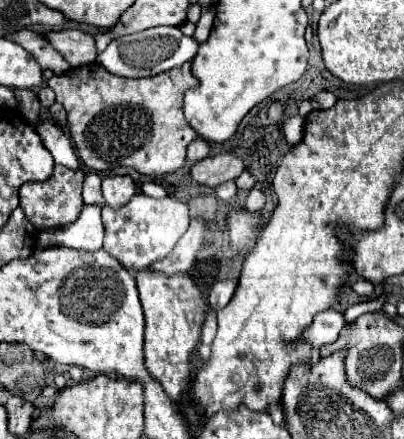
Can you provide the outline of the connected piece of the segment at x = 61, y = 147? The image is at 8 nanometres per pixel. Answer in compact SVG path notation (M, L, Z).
M39 116L39 120L41 120L41 124L37 126L37 132L39 132L43 144L53 152L55 162L63 164L63 166L67 166L71 170L79 170L81 164L79 164L79 158L77 158L77 154L73 150L73 144L71 144L69 136L53 120L43 118L43 116Z

